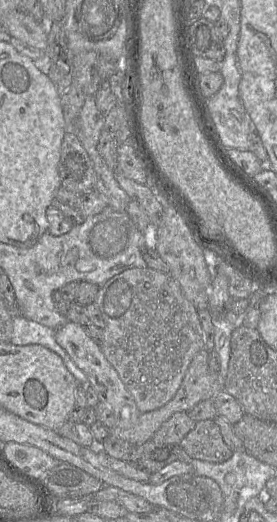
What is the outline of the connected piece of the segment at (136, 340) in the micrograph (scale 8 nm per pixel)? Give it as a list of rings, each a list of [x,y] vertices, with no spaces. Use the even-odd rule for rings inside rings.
[[[149,267],[130,268],[99,286],[94,302],[104,320],[101,350],[117,371],[141,413],[158,409],[179,389],[194,356],[205,348],[205,334],[197,308],[185,297],[169,273]]]

